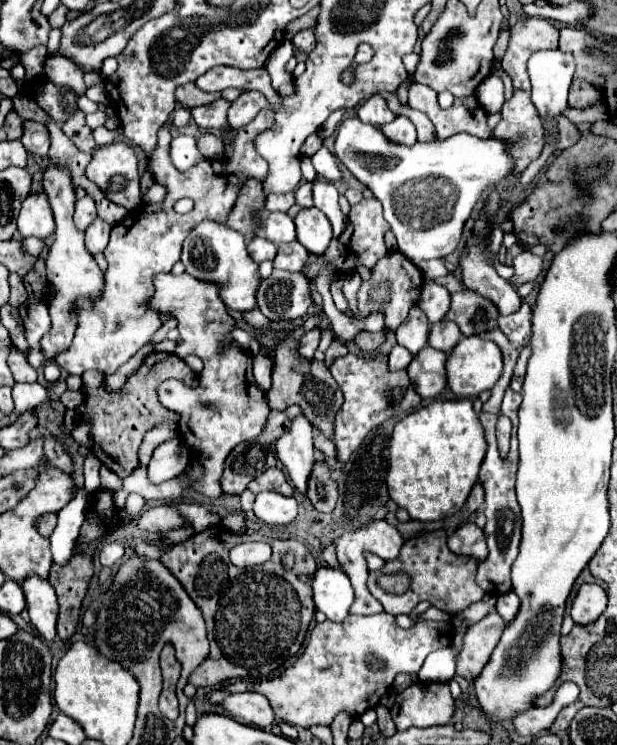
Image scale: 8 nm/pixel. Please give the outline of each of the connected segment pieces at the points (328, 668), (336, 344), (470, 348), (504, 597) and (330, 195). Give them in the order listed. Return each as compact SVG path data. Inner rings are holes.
M387 612L373 616L349 616L343 624L331 620L319 622L311 630L309 644L299 656L297 664L281 672L281 676L261 682L231 684L221 690L209 692L209 702L219 702L231 692L255 690L263 694L273 710L277 720L289 722L299 728L309 728L313 724L329 726L337 712L347 710L355 716L361 716L367 708L375 706L379 698L393 684L393 678L399 672L417 674L425 658L439 648L447 648L453 642L451 622L419 622L409 630L403 630L395 624L395 618ZM373 654L383 662L383 670L371 670L367 666L367 656Z
M333 338L333 342L331 342L331 346L329 346L329 350L325 352L325 364L329 366L335 358L339 358L339 356L345 356L347 354L347 346L343 344L343 342L339 342L337 338Z
M469 336L461 338L459 344L453 348L453 352L447 358L447 384L455 396L461 398L475 398L483 390L491 390L493 384L499 380L503 370L503 360L499 346L483 336Z
M513 592L502 594L498 596L496 609L503 616L504 622L509 624L514 620L515 614L519 612L519 598Z
M317 178L313 180L313 204L329 218L333 226L333 238L339 238L339 234L345 230L345 220L347 220L337 204L337 198L339 192L331 182L317 180Z

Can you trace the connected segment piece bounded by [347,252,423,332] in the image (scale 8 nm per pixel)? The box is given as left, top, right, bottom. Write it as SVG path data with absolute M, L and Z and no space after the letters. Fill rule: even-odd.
M387 252L387 254L375 264L375 268L371 270L371 278L369 278L367 282L363 282L361 288L359 288L359 292L357 292L357 310L359 310L359 314L347 312L347 316L351 316L351 318L361 318L361 320L363 320L363 318L367 318L371 312L383 312L383 314L385 314L385 328L389 328L389 330L393 330L393 332L399 328L399 324L407 318L409 304L415 306L415 304L419 302L421 286L423 286L423 272L421 272L415 264L411 264L405 256L403 256L403 264L401 264L401 256L403 256L401 252ZM385 280L391 282L391 300L389 300L387 304L373 302L373 300L369 298L369 288L375 286L375 284L379 284L379 282L385 282Z

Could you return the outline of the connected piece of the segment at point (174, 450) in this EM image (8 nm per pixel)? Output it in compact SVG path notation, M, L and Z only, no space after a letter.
M173 438L153 452L151 462L147 464L147 476L151 484L167 482L185 472L189 460L191 454L187 452L187 446L181 442L181 438Z

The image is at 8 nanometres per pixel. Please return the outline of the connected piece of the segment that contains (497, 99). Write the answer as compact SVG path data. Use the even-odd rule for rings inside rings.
M495 74L487 76L487 78L483 80L483 84L479 84L475 96L477 96L479 104L483 106L483 110L485 110L487 114L500 112L505 103L504 84L501 78L495 76Z

